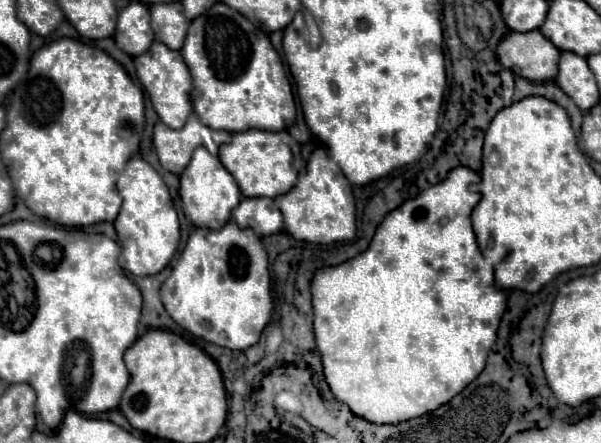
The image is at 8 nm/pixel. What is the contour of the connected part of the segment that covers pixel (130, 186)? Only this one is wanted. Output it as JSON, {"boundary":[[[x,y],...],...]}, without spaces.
{"boundary":[[[133,157],[119,175],[117,191],[123,197],[121,211],[115,219],[115,231],[121,245],[121,269],[135,277],[161,273],[177,251],[181,237],[179,217],[167,191],[167,185],[145,159]]]}

